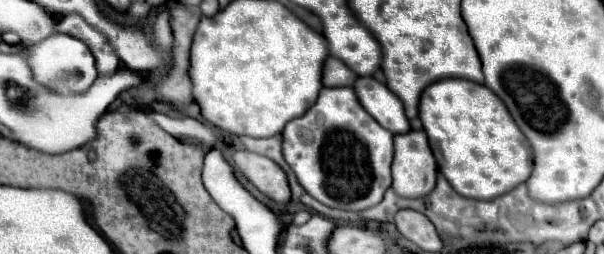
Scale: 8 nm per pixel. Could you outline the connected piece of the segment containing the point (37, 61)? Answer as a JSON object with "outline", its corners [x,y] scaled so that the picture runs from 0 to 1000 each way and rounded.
{"outline":[[[83,138],[79,154],[53,177],[46,209],[46,248],[53,272],[56,319],[70,327],[73,343],[83,343],[83,358],[99,366],[99,374],[146,358],[146,343],[162,303],[149,193],[136,161],[116,138]]]}

